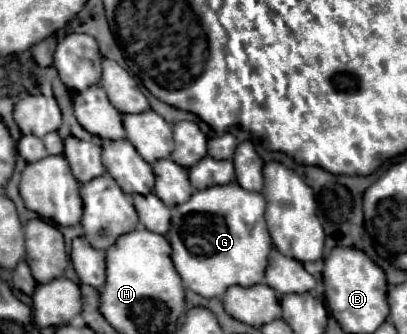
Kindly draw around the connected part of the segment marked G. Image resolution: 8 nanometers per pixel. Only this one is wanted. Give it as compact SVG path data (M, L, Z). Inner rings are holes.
M237 182L199 190L187 202L175 206L167 238L173 248L173 264L185 288L203 298L221 298L225 290L235 284L255 286L263 282L267 254L273 248L265 222L263 194L241 190ZM207 274L211 274L213 280L203 280Z

